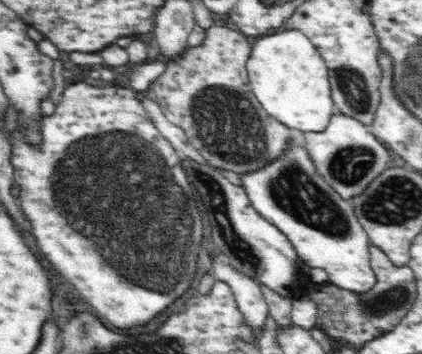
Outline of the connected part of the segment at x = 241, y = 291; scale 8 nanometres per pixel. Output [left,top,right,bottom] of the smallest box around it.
[212,254,269,331]

